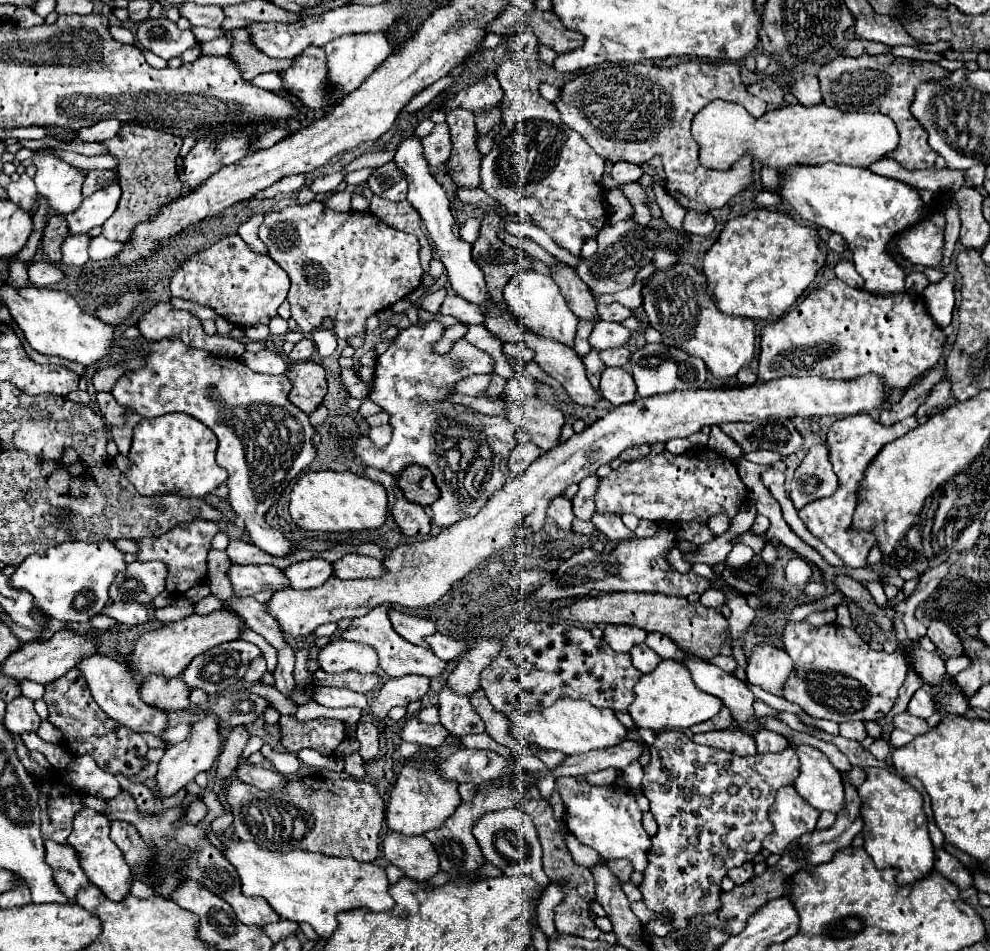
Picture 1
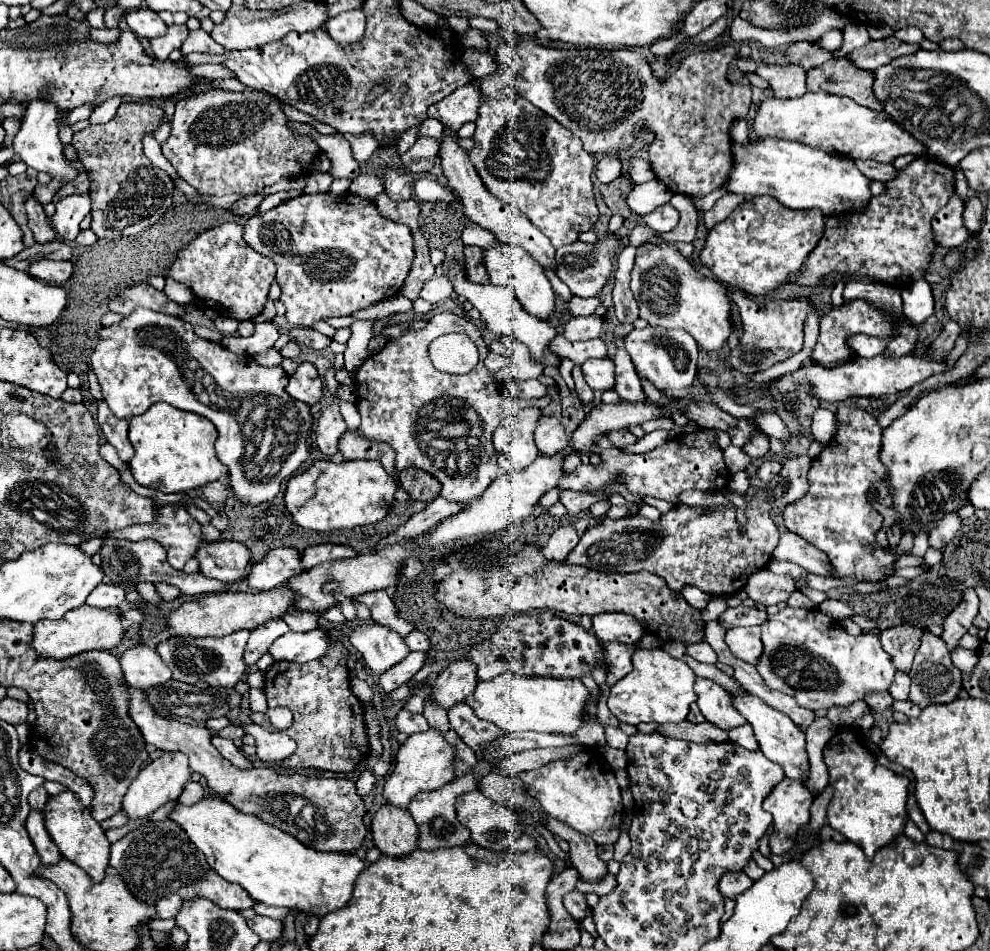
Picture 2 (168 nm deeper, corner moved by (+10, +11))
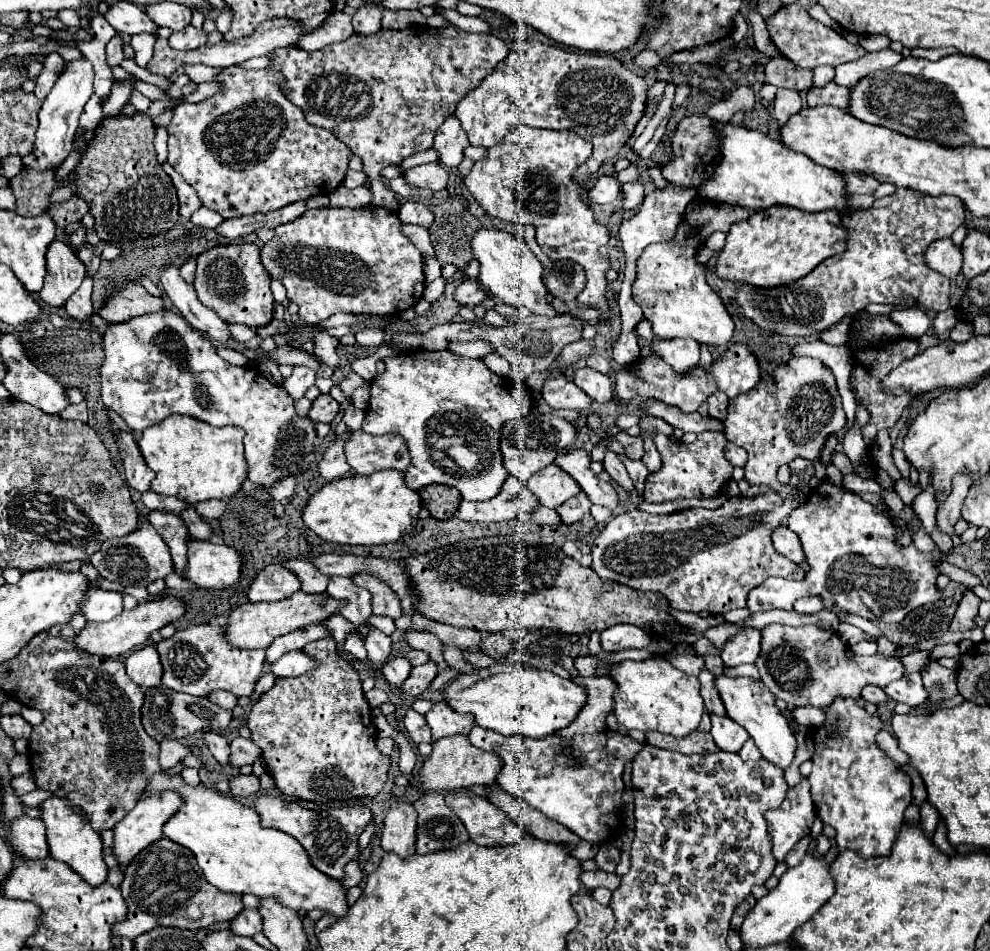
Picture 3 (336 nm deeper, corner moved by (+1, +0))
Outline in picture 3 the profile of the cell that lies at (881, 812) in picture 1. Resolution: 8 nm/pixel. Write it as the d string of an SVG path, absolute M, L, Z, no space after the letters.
M839 697L831 707L823 709L827 713L827 721L823 727L813 729L815 753L813 753L813 773L811 779L811 795L817 805L819 817L825 825L835 827L837 831L837 847L841 851L849 849L859 853L861 857L887 857L899 829L903 827L903 813L911 805L911 779L893 763L875 743L877 731L881 731L883 723L879 717L867 715L863 707L855 703L855 699Z

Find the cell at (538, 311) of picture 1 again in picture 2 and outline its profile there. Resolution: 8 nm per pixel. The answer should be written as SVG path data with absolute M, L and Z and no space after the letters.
M496 242L494 246L484 250L482 264L490 276L490 284L502 284L510 290L516 292L522 308L528 314L534 314L538 318L552 318L554 314L554 290L544 276L542 266L518 244L506 244L506 242Z

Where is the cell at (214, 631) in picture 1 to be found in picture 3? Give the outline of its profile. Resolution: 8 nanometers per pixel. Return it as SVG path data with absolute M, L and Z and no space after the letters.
M297 591L293 597L287 597L283 601L277 601L277 603L245 603L245 605L239 605L237 609L233 609L227 615L223 627L225 627L227 641L233 647L239 647L239 649L265 649L279 635L285 635L285 633L291 633L295 629L325 621L327 617L337 613L337 609L341 605L343 605L343 601L331 599L327 593L309 595L309 593Z

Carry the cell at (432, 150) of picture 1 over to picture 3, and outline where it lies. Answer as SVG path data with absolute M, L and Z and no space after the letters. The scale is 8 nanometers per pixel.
M425 163L419 167L411 167L405 171L403 177L407 179L407 183L431 191L441 191L447 187L447 171L441 163Z

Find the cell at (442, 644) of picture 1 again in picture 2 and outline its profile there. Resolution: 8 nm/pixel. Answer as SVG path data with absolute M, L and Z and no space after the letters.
M412 630L408 636L406 636L406 646L410 650L422 650L422 652L428 652L430 650L430 642L428 642L428 636L418 632L418 630Z

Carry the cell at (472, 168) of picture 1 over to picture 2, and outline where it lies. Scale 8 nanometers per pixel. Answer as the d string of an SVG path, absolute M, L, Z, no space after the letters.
M442 136L442 142L440 142L440 162L442 162L444 174L446 174L448 182L450 182L450 186L458 192L458 196L460 196L460 200L464 204L466 218L470 222L482 226L484 230L490 230L502 242L520 244L530 256L534 256L534 260L540 266L550 266L554 270L554 246L550 244L550 240L546 240L546 236L542 232L538 232L538 228L534 228L534 224L530 224L530 220L526 218L524 212L520 212L518 208L512 208L510 204L500 202L498 198L494 198L486 190L486 186L482 184L476 168L468 160L468 154L458 146L458 136L454 136L454 138L456 140L450 142L450 140L446 140L446 136Z

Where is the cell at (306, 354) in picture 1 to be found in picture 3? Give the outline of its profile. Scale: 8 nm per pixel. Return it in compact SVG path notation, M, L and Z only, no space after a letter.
M295 365L293 367L293 375L289 379L285 379L283 387L287 389L287 393L293 399L299 399L305 395L305 391L315 383L315 371L305 367L305 365Z

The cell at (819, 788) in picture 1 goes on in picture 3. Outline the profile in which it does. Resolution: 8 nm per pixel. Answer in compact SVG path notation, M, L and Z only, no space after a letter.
M727 675L717 679L717 689L725 703L727 715L749 731L763 759L775 763L781 769L787 769L793 763L793 757L797 751L797 739L787 719L783 717L783 713L775 707L775 697L771 695L771 691L767 691L767 687L761 681L755 681L749 677L727 677Z

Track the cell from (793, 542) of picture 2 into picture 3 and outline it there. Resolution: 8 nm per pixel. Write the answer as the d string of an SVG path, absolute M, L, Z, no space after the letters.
M785 525L775 529L773 547L775 547L777 553L785 555L789 561L795 561L795 563L807 561L807 559L803 559L803 549L799 547L799 537L793 531L789 531Z

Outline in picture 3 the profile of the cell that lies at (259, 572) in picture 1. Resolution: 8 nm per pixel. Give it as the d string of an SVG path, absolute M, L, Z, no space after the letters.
M189 541L189 563L185 575L197 587L225 589L239 581L243 571L241 555L227 545L213 545L209 541Z

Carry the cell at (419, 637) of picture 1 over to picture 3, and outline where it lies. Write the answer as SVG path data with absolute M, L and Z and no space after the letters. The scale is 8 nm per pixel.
M369 573L355 575L353 581L373 595L373 599L371 599L373 615L385 615L391 619L399 619L403 615L401 607L399 607L399 599L395 597L395 593L385 583L381 583L379 579L375 579Z

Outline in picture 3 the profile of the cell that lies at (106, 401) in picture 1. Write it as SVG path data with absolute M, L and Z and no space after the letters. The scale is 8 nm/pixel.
M115 431L115 443L119 447L121 459L123 459L123 469L125 469L125 479L127 483L137 489L137 491L147 491L151 479L155 477L155 473L147 467L137 441L133 437L133 433L129 431Z

